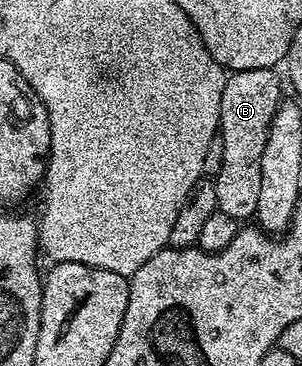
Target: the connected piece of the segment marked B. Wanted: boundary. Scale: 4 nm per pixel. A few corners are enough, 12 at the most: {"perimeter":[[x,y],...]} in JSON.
{"perimeter":[[273,68],[230,72],[220,97],[219,212],[260,199],[260,160],[284,99]]}

